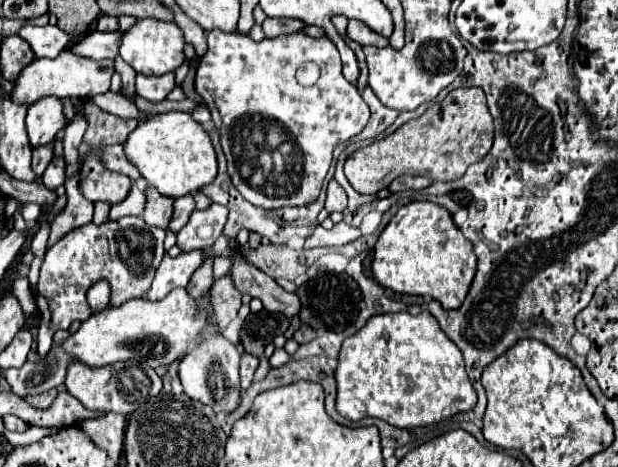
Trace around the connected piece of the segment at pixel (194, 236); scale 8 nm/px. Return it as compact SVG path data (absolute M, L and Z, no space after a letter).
M211 204L207 210L193 210L189 222L177 232L177 246L183 252L209 248L223 232L227 210L221 204Z

